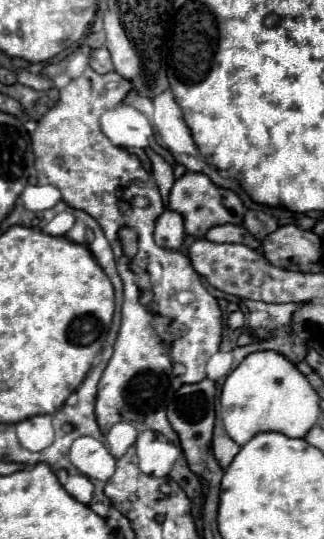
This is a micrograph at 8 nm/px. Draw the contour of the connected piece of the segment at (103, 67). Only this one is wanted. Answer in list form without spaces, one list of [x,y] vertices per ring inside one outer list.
[[[97,48],[91,52],[91,60],[89,60],[89,66],[97,72],[97,74],[107,74],[113,70],[113,64],[111,64],[111,56],[109,56],[109,50],[107,48]]]

